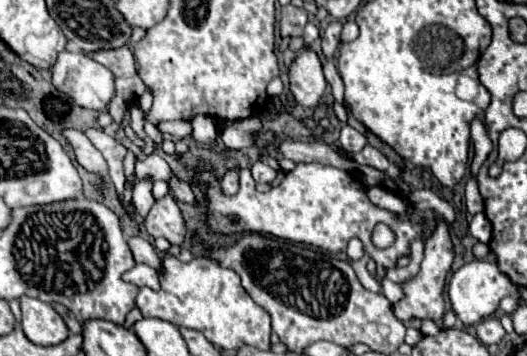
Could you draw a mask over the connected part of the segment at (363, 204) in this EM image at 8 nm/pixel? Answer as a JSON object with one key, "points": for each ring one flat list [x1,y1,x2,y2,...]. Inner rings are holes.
{"points":[[297,164,285,180,271,188,269,192,257,192,251,172,245,168,241,174,239,192,225,196,219,186,219,178,213,170,195,170,191,174,193,184,201,186,205,192,207,204,207,226,213,234,241,234,241,232,259,232,271,234,291,242,313,244,326,252,338,253,347,248,347,242,357,236,365,244,365,252,377,262,377,274,385,276,385,268,395,266,395,260,401,254,409,254,409,242,423,234,423,226,411,220,399,220,395,214,373,206,365,194,365,186,359,176,351,176,345,170,325,166,325,164],[383,222,395,232,395,242,389,248,377,248,371,242,373,228]]}

